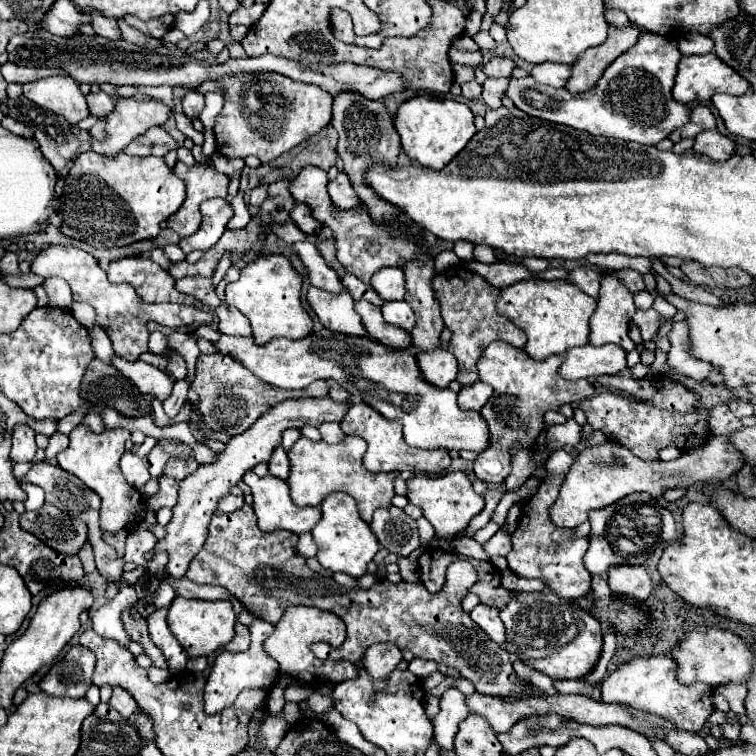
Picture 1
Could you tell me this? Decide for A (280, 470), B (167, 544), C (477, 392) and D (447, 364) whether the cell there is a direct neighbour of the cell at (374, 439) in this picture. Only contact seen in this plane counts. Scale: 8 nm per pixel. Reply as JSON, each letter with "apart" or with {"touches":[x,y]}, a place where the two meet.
{"A":"apart","B":{"touches":[346,412]},"C":"apart","D":"apart"}

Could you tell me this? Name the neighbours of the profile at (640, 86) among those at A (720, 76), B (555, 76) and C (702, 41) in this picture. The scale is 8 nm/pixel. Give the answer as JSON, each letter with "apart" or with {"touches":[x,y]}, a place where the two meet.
{"A":{"touches":[673,86]},"B":{"touches":[545,84]},"C":{"touches":[678,47]}}

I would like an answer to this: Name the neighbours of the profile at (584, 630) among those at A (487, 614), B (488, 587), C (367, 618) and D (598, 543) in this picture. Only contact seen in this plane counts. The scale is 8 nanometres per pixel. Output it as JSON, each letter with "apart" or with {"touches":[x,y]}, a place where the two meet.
{"A":{"touches":[504,627]},"B":{"touches":[508,601]},"C":{"touches":[506,649]},"D":"apart"}

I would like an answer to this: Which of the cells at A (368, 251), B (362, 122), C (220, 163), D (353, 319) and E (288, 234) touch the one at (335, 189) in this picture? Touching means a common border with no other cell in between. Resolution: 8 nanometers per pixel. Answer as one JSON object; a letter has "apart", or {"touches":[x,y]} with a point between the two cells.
{"A":{"touches":[336,204]},"B":{"touches":[351,183]},"C":"apart","D":"apart","E":"apart"}

